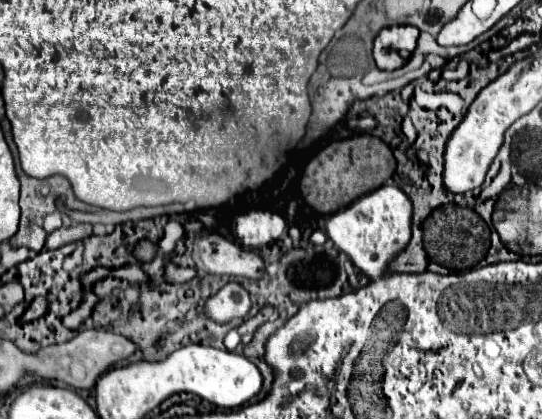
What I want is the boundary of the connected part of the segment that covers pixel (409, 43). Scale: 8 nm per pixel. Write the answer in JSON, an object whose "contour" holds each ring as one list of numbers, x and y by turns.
{"contour":[[392,25,384,27,376,39,374,39,374,61,380,69,398,69,406,63,408,55,416,49,416,39,418,39,418,29,412,25]]}

